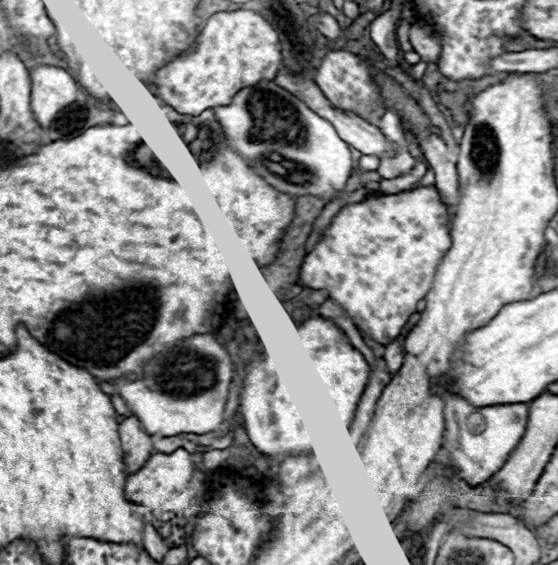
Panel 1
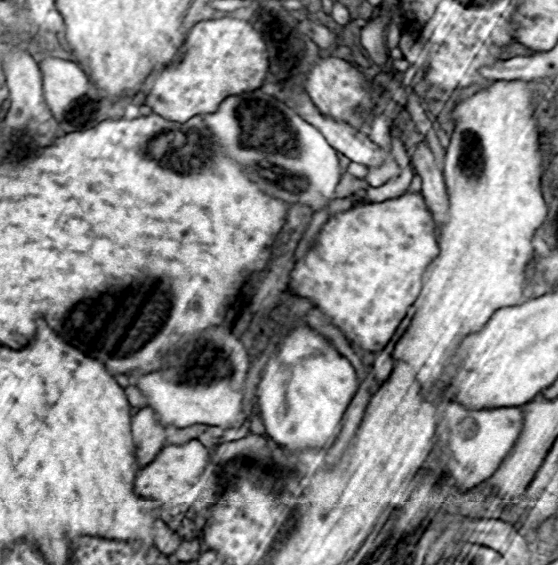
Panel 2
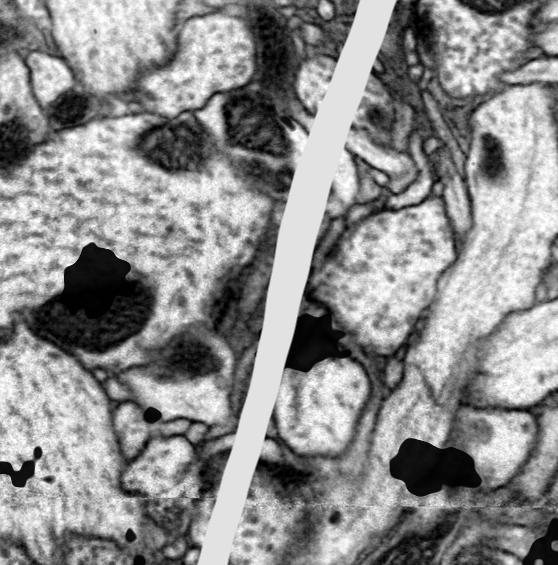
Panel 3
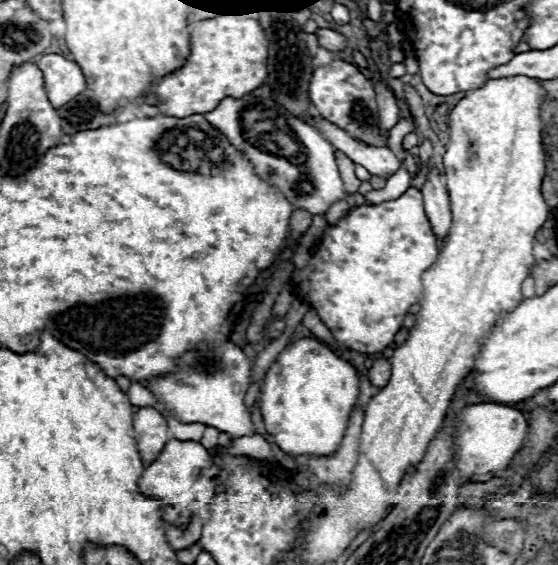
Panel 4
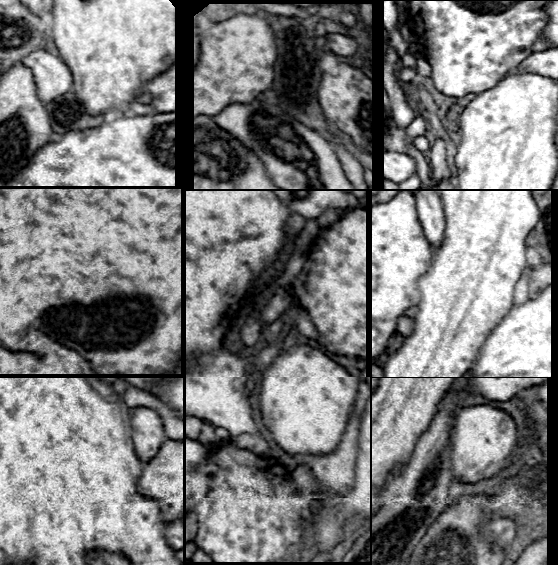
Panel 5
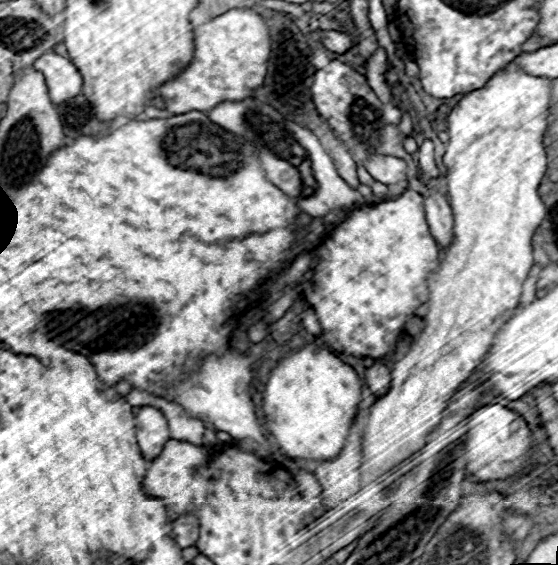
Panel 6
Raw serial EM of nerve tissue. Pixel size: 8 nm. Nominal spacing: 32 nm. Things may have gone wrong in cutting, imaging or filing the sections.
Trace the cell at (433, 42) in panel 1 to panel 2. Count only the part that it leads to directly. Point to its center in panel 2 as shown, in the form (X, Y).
(410, 49)

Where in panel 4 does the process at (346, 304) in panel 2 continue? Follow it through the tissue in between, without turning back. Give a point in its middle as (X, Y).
(369, 269)

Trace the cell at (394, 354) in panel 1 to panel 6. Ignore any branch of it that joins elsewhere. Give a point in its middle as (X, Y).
(378, 377)

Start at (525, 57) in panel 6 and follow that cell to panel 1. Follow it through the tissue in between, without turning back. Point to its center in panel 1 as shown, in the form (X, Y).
(536, 62)

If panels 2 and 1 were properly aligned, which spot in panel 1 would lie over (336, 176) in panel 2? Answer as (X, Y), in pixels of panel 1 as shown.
(348, 169)

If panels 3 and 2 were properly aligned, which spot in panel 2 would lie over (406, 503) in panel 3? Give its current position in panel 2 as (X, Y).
(391, 499)

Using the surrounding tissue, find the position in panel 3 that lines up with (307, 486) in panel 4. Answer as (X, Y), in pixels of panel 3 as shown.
(319, 489)

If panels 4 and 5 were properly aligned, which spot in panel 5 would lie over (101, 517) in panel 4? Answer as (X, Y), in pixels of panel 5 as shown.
(97, 518)

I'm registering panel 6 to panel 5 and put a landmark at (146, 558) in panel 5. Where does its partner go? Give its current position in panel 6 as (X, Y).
(150, 557)

